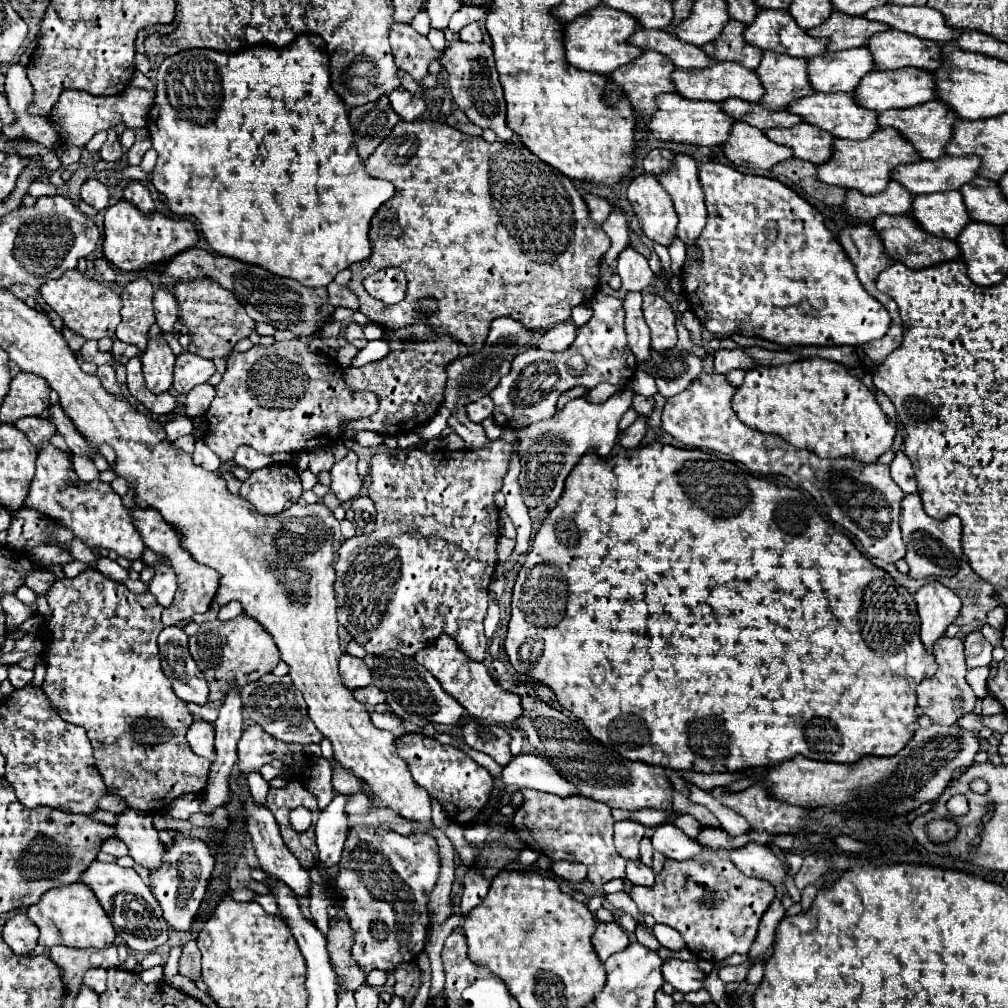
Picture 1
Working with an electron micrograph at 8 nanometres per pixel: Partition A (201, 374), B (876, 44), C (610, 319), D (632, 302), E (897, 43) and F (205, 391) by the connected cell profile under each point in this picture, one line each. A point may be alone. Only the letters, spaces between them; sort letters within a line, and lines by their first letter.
A
B E
C
D
F

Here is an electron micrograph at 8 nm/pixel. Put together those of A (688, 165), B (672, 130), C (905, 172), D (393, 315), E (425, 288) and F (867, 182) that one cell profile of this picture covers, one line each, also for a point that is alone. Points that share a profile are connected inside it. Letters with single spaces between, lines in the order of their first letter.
A
B
C
D E
F

